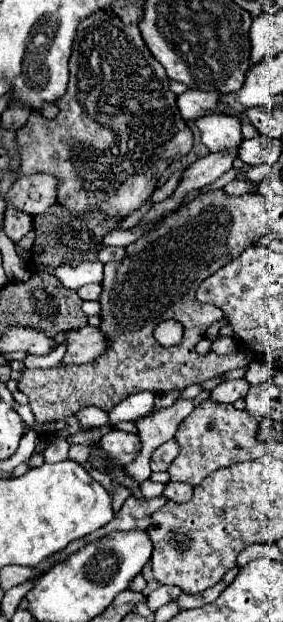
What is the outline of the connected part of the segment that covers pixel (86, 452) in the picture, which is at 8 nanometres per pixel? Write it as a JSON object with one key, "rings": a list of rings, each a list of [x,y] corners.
{"rings":[[[72,445],[70,447],[70,459],[78,463],[86,463],[90,457],[90,447],[88,445]]]}

